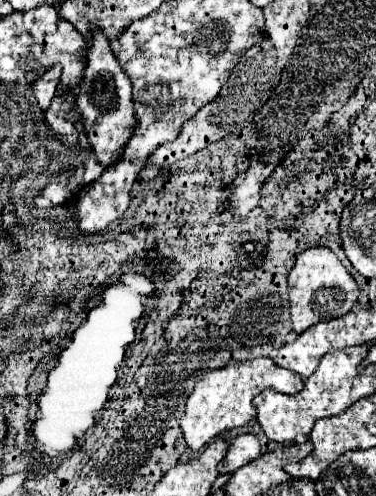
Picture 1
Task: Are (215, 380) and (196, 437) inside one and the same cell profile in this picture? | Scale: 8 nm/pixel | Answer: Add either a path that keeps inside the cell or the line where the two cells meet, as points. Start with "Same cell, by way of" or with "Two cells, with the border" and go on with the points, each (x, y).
Same cell, by way of (211, 409)

